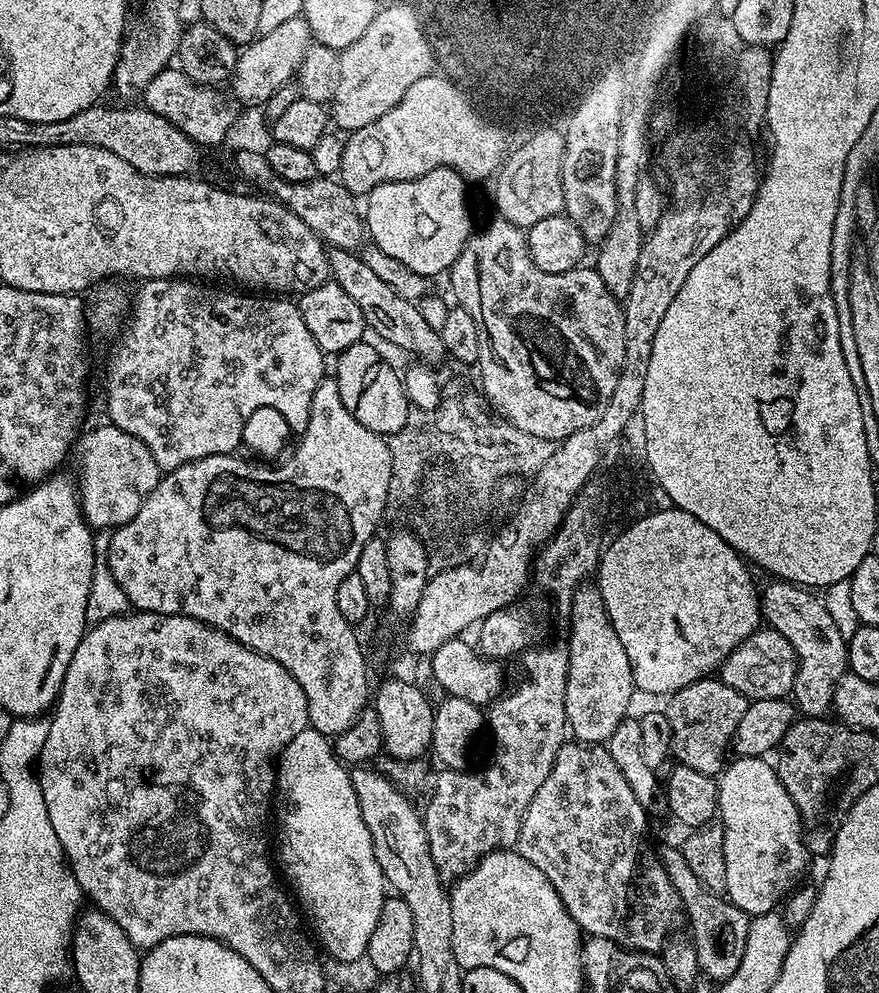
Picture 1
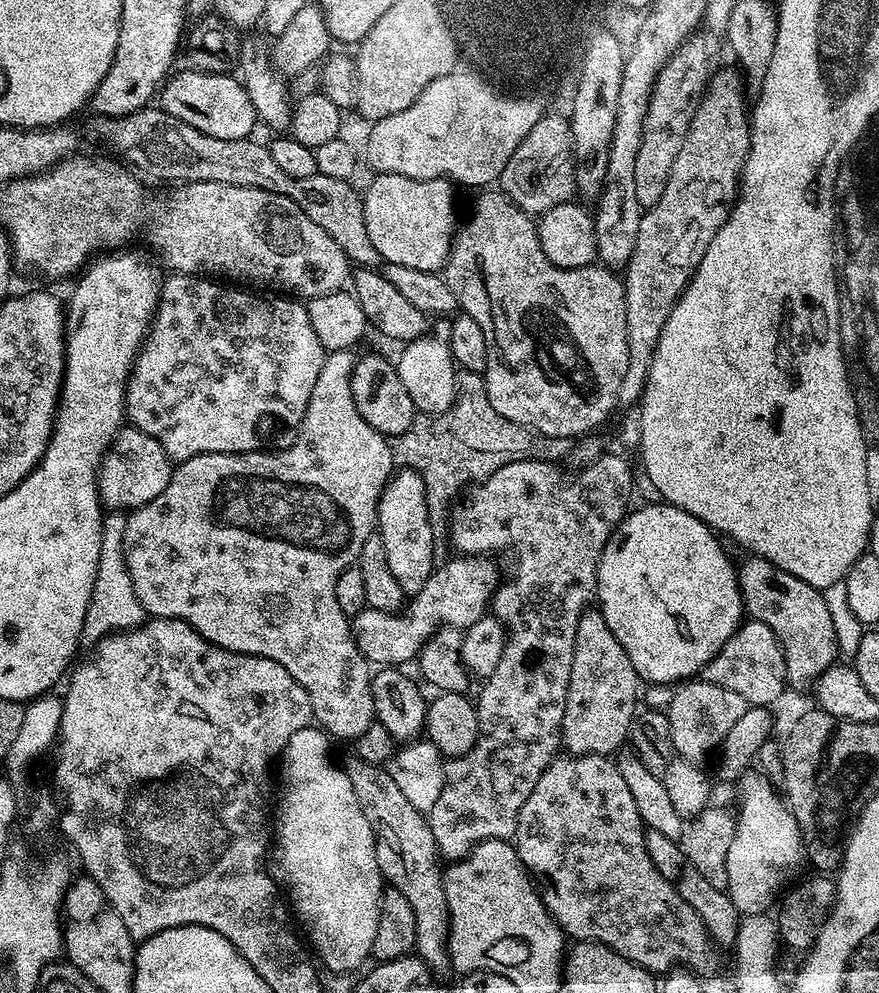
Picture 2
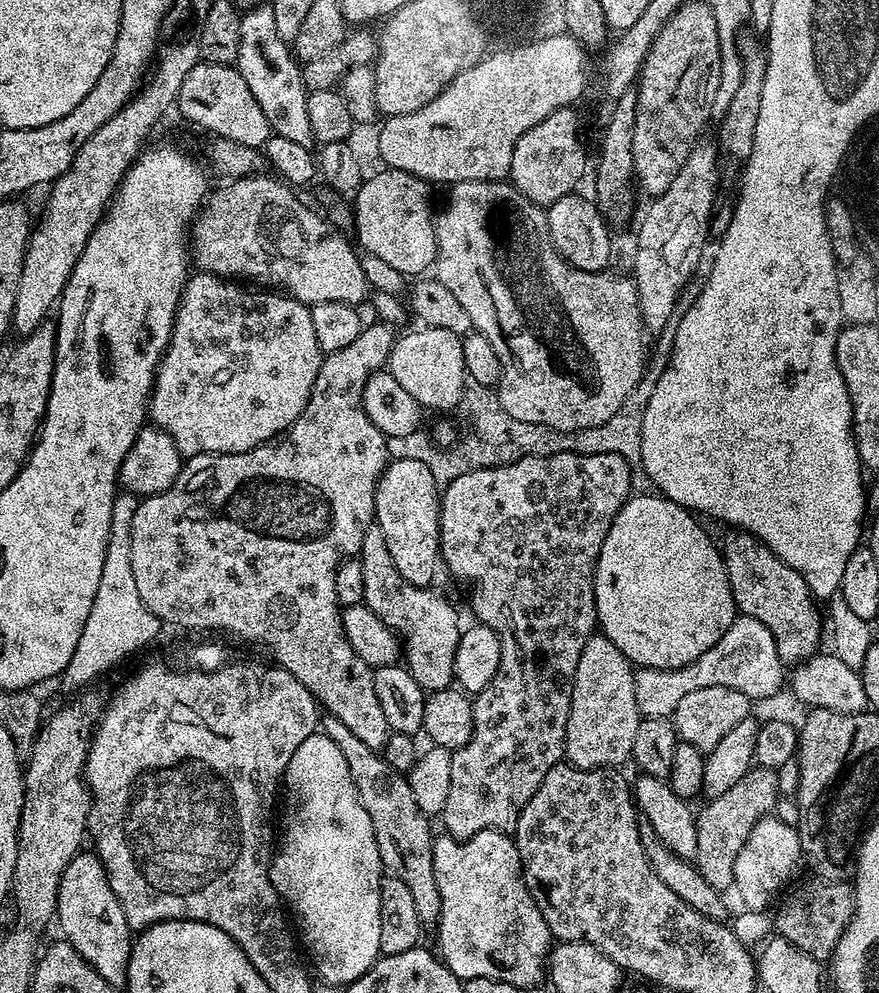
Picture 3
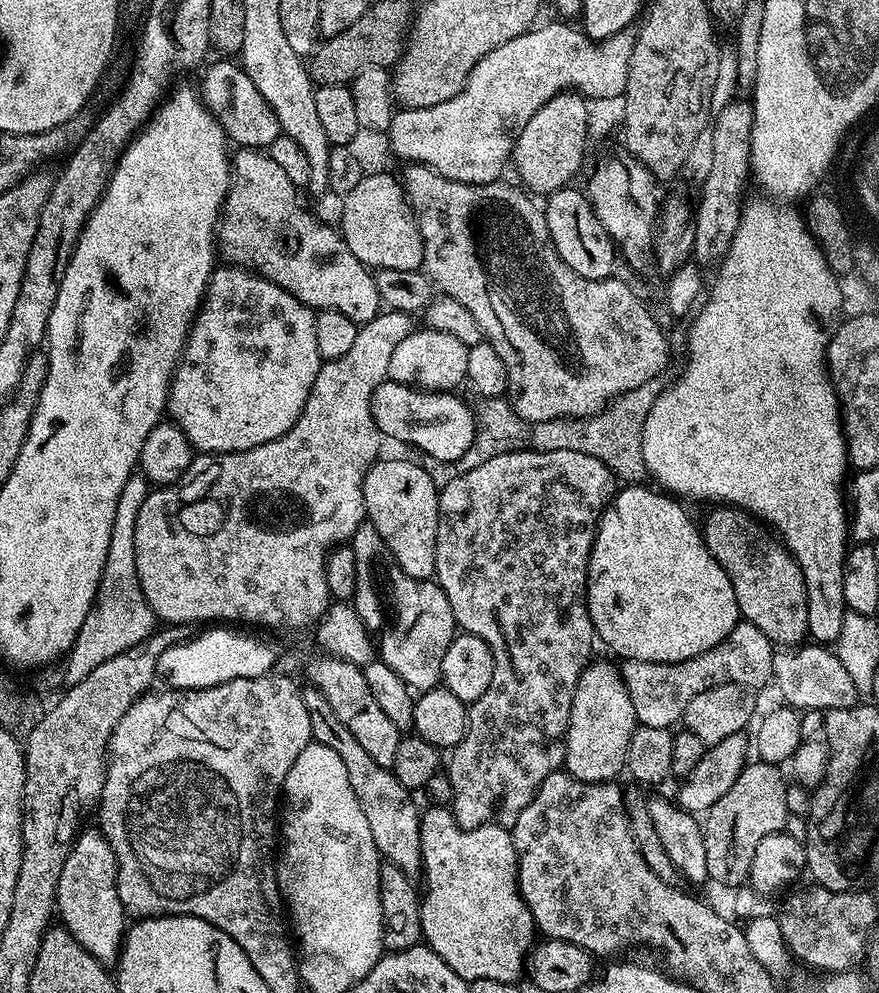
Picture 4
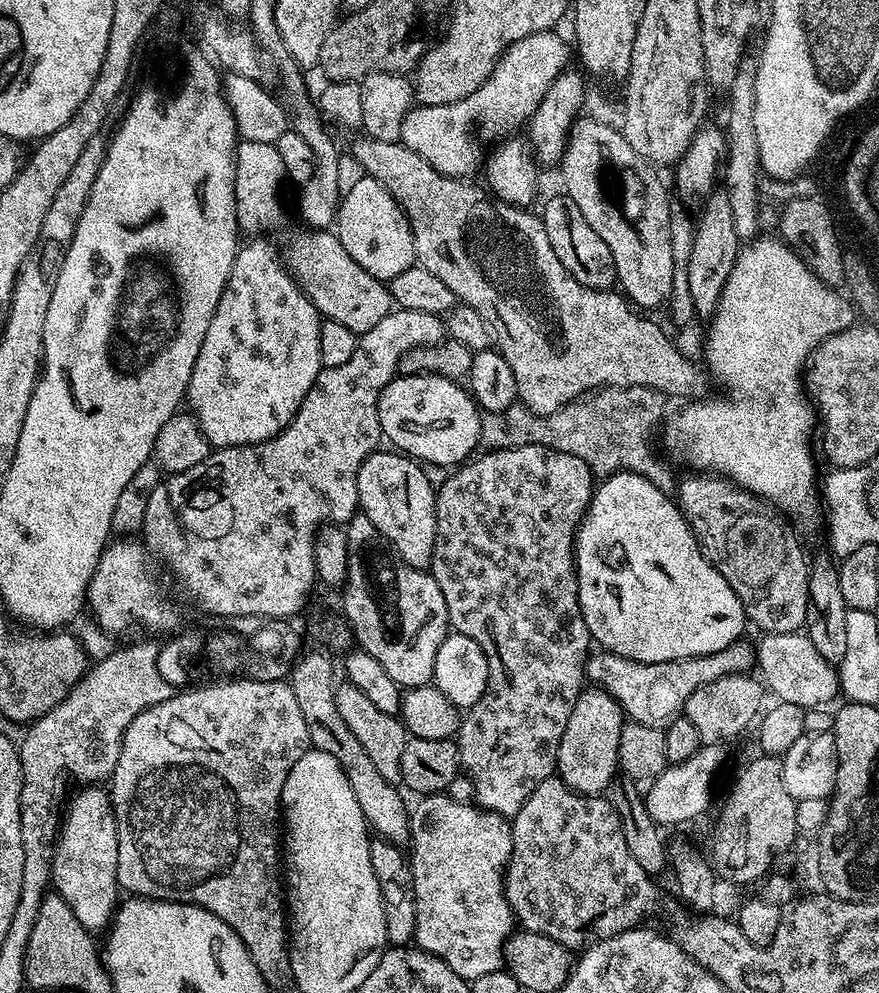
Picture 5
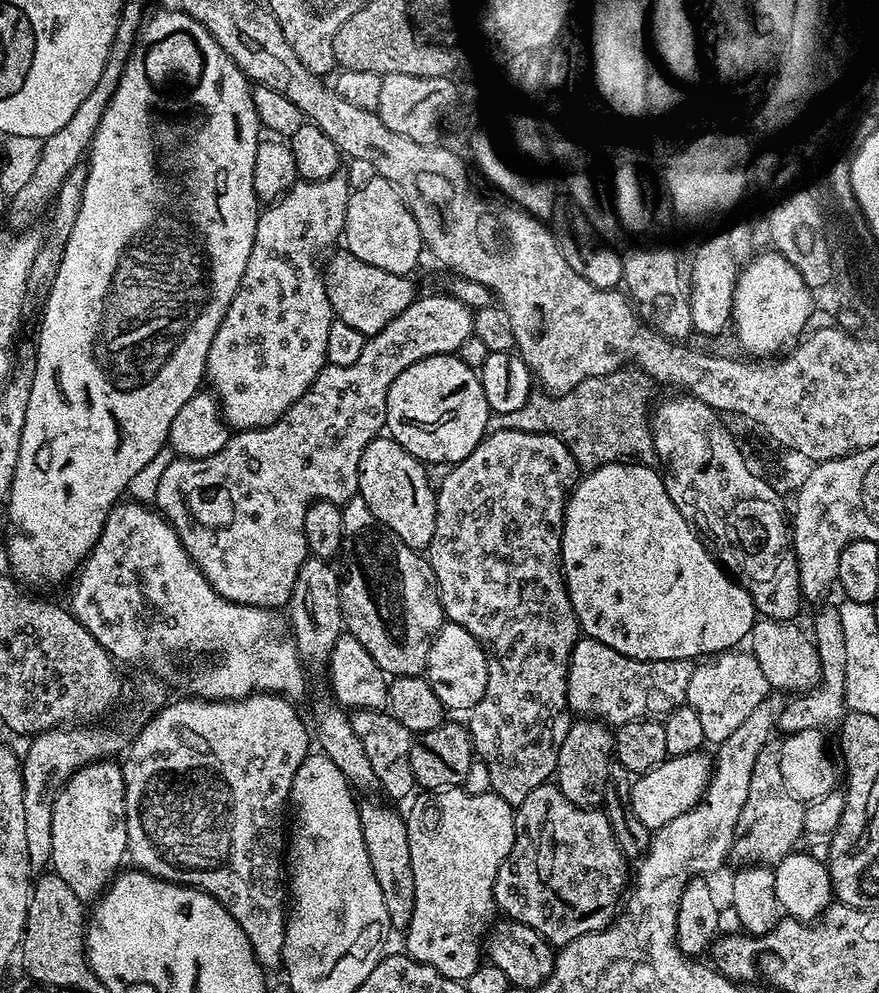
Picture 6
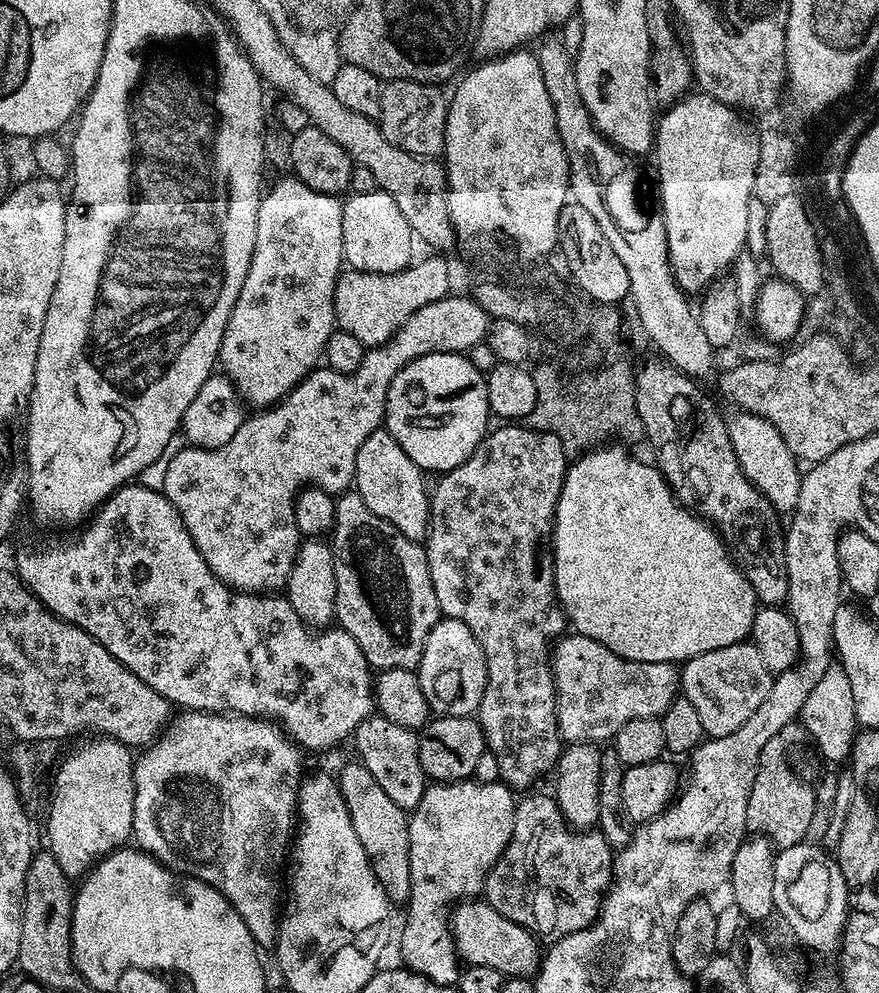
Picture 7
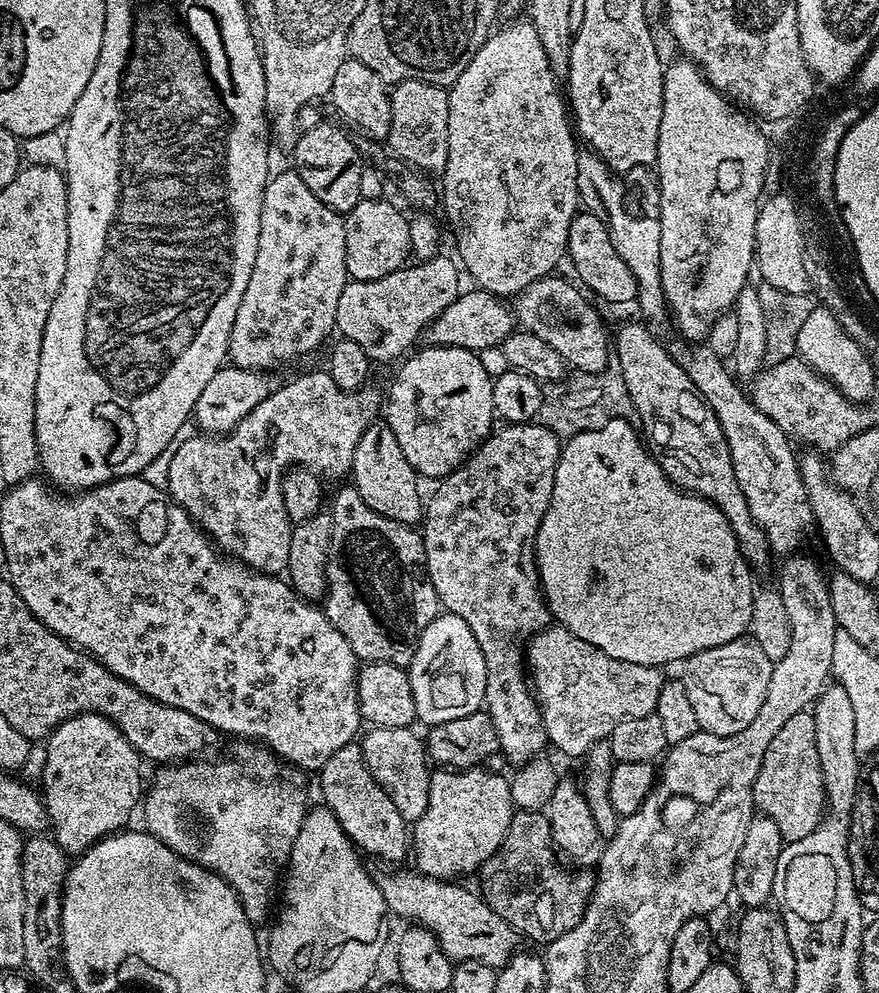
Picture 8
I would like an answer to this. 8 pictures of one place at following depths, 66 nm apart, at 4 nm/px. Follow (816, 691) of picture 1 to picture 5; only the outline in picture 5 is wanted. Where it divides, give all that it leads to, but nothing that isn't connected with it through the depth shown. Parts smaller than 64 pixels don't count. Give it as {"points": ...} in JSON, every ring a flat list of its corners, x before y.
{"points":[[688,474,685,480,679,481,678,503,680,512,688,519,688,525,692,528,692,533,696,535,698,546,702,550,704,557,711,562,718,570,718,574,722,574,722,578,726,578,726,582,730,582,730,590,734,590,734,594,738,594,738,602,742,602,742,610,744,611,747,623,749,625,757,624,761,629,761,633,770,632,800,632,804,628,806,622,806,614,808,613,808,574,810,571,810,563,804,557,804,548,800,545,800,540,796,537,796,532,791,528,789,517,785,516,775,504,769,504,760,496,754,496,751,492,747,492,745,488,740,488,737,484,733,484,731,480,717,476,715,474]]}

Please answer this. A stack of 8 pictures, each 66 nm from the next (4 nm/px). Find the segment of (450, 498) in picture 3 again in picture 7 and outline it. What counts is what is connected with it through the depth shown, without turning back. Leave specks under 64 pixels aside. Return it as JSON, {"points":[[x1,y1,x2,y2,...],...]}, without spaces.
{"points":[[527,426,493,427,485,435,484,441,454,470,443,473,440,480,430,492,430,523,426,537,428,550,428,565,430,566,430,582,434,582,434,594,438,594,438,606,441,613,449,620,466,622,470,626,470,634,478,638,478,646,482,646,482,654,486,658,488,681,486,690,482,694,482,702,478,709,478,719,484,731,484,742,490,756,496,759,496,768,500,771,499,779,513,790,528,788,539,776,553,771,562,751,562,737,558,726,556,713,556,687,552,677,550,657,557,640,566,632,566,617,564,608,556,596,554,582,554,566,552,565,552,524,556,521,556,507,558,498,562,494,564,476,568,472,570,463,569,453,565,452,562,442,554,434,538,432]]}

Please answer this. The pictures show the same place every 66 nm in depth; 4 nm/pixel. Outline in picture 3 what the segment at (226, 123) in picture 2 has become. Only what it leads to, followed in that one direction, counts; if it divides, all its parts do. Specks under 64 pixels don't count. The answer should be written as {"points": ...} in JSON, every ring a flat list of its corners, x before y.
{"points":[[196,64,182,82,175,107,180,108,181,114,190,123,212,132,208,134,213,137,242,142,242,146,263,149,268,137,273,135,272,128,266,122,266,114,262,114,262,106,258,106,254,94,250,94,250,86,246,86,246,78,242,78,240,71,230,64]]}

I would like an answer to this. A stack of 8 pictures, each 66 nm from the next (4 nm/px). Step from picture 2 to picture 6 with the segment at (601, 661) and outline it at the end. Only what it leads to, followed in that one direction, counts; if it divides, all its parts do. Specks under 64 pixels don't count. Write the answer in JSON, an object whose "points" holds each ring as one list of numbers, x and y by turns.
{"points":[[580,718,572,723,566,738,562,738,562,750,558,750,558,766,554,783,566,794,570,802,579,808,595,808,603,801,604,784,614,760,614,732,609,725,595,718]]}

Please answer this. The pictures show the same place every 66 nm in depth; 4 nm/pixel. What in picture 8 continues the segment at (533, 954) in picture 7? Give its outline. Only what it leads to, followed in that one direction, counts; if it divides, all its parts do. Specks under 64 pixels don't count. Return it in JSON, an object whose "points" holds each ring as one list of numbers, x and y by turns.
{"points":[[380,866,380,869,372,872,372,881,378,886,378,890,382,890,382,898,389,913,393,917,396,915,408,920,404,922,415,922,419,927,433,932,449,960,477,960,499,970,505,968,512,957,517,955,521,947,519,944,522,944,520,933,515,932,506,918,498,918,498,914,490,910,479,891,472,889,471,892,470,889,463,888,460,882,435,880,432,876,423,876,415,870,396,871,400,870]]}

